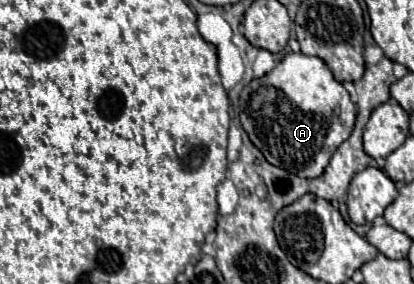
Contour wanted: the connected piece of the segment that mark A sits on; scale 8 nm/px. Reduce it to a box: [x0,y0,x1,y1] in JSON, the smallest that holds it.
[240,52,356,178]

